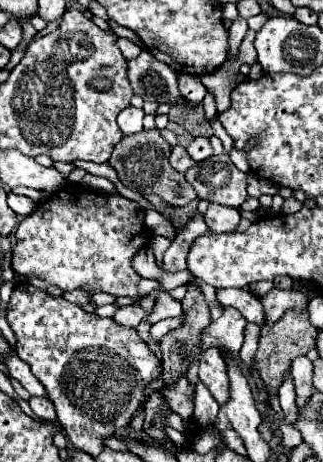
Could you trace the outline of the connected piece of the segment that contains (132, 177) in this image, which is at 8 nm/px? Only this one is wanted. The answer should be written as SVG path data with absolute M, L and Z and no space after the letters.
M157 128L141 130L137 134L129 134L121 138L121 142L115 146L109 158L109 164L127 188L145 192L145 194L157 194L161 200L165 200L171 206L185 206L187 202L195 200L197 194L193 186L185 180L185 174L169 166L169 154L171 154L171 148Z

